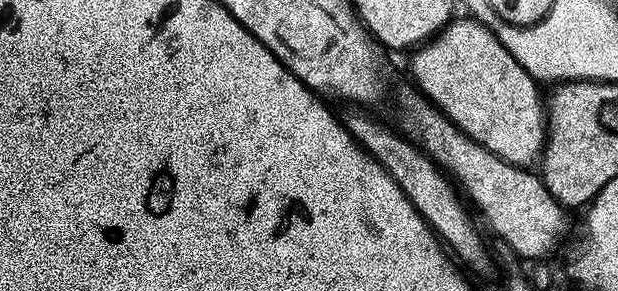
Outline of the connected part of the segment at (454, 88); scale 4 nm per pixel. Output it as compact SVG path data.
M469 17L455 18L437 38L427 42L425 45L419 46L417 50L413 52L413 55L414 79L418 82L419 89L423 91L419 92L421 92L429 102L433 103L442 114L447 115L468 138L476 141L484 149L496 153L501 159L517 167L533 168L535 166L533 163L535 162L535 164L537 164L539 160L543 158L546 149L546 140L548 138L548 107L544 102L544 95L542 99L541 93L538 92L538 87L540 88L539 80L532 78L524 69L524 65L520 65L520 61L516 61L516 57L512 57L512 53L508 53L508 49L504 49L504 45L500 45L500 41L495 37L494 32L491 31L489 27Z

